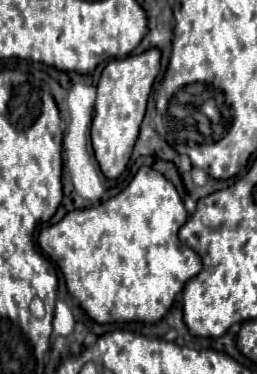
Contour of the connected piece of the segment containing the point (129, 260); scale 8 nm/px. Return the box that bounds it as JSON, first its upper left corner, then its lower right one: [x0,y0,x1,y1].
[39,167,203,323]

